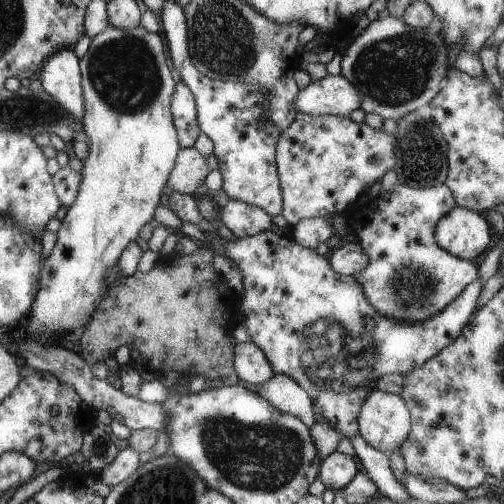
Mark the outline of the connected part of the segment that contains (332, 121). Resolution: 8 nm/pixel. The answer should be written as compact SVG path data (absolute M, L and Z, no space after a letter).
M298 113L296 120L288 125L279 136L275 152L276 166L283 194L282 216L288 220L290 228L300 220L324 215L344 215L350 203L368 192L369 187L382 180L388 170L395 168L394 147L397 145L397 134L389 134L383 129L373 129L365 122L358 124L349 116L313 115Z

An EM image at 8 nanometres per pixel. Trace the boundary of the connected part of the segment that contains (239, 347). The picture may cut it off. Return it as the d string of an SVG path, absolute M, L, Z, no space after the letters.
M252 341L235 344L233 365L240 380L254 385L275 375L266 355Z

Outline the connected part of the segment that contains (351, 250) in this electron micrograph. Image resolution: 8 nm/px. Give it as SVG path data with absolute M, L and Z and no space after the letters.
M352 239L343 242L338 250L328 254L330 266L343 275L355 275L368 266L369 258L360 243Z

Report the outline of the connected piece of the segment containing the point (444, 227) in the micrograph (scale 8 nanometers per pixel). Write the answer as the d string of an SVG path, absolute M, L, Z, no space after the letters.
M456 206L437 222L435 239L450 254L474 262L488 250L492 240L490 230L483 214Z

